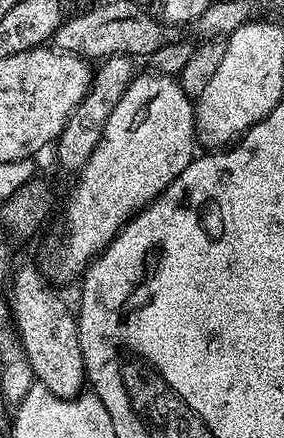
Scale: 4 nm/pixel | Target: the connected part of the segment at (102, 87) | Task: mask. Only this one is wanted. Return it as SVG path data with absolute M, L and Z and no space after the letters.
M123 54L107 57L93 71L92 83L87 94L78 102L73 112L69 114L68 120L65 122L65 128L61 130L60 136L54 141L57 162L66 171L72 172L71 174L79 173L84 163L90 158L90 154L94 154L94 146L98 146L98 142L102 138L106 118L110 118L114 106L118 106L118 98L122 98L122 94L128 89L128 84L132 80L134 75L132 64L134 64L133 57Z

